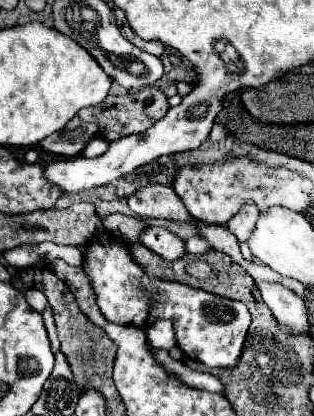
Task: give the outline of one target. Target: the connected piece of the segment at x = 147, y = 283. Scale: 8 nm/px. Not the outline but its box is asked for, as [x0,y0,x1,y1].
[82,231,250,367]

